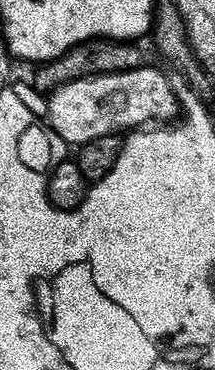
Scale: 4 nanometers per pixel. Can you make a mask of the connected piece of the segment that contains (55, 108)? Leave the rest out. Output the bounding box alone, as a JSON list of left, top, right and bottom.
[48,65,180,149]

